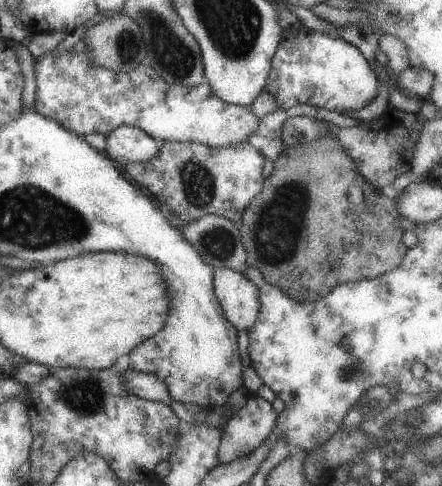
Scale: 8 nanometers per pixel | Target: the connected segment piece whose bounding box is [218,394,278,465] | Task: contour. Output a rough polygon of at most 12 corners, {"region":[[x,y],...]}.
{"region":[[248,402],[221,432],[219,464],[243,459],[276,426],[271,402]]}

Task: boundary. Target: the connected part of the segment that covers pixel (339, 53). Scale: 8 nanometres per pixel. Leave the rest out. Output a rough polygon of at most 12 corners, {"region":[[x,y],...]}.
{"region":[[302,24],[280,41],[265,88],[284,110],[346,114],[380,82],[342,37]]}

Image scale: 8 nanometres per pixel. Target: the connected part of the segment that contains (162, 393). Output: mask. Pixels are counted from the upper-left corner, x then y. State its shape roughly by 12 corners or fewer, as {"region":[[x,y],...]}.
{"region":[[129,368],[127,391],[138,398],[174,402],[164,381]]}

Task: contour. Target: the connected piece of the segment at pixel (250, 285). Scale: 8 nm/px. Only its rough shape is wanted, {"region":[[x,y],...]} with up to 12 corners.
{"region":[[213,268],[228,322],[249,332],[260,312],[258,287],[241,272]]}

